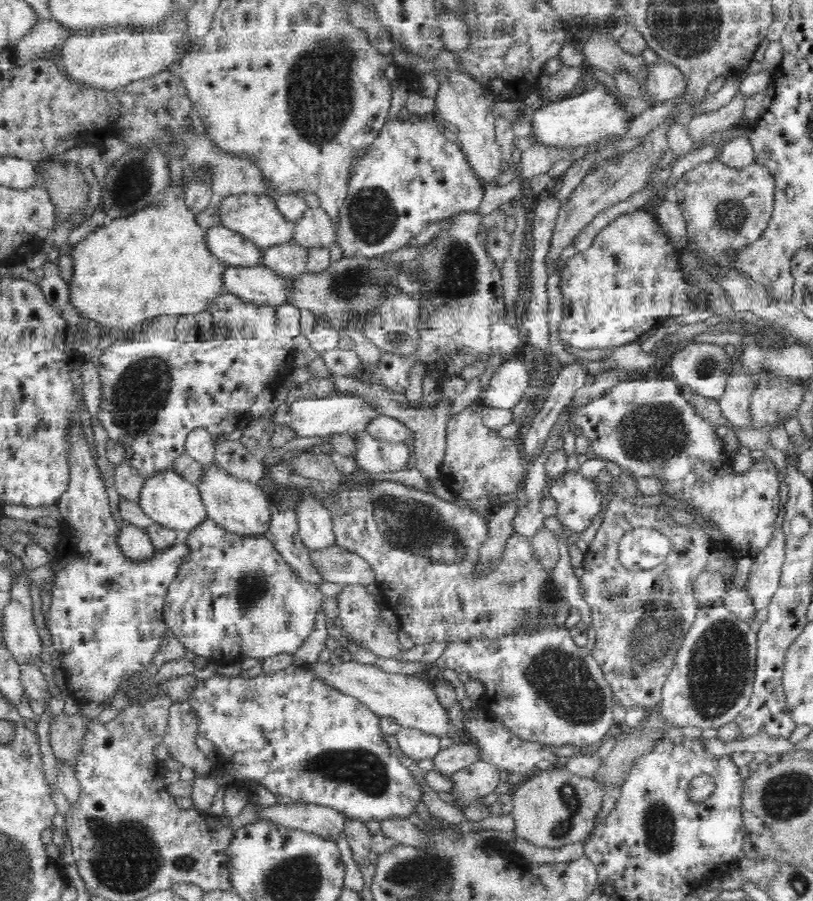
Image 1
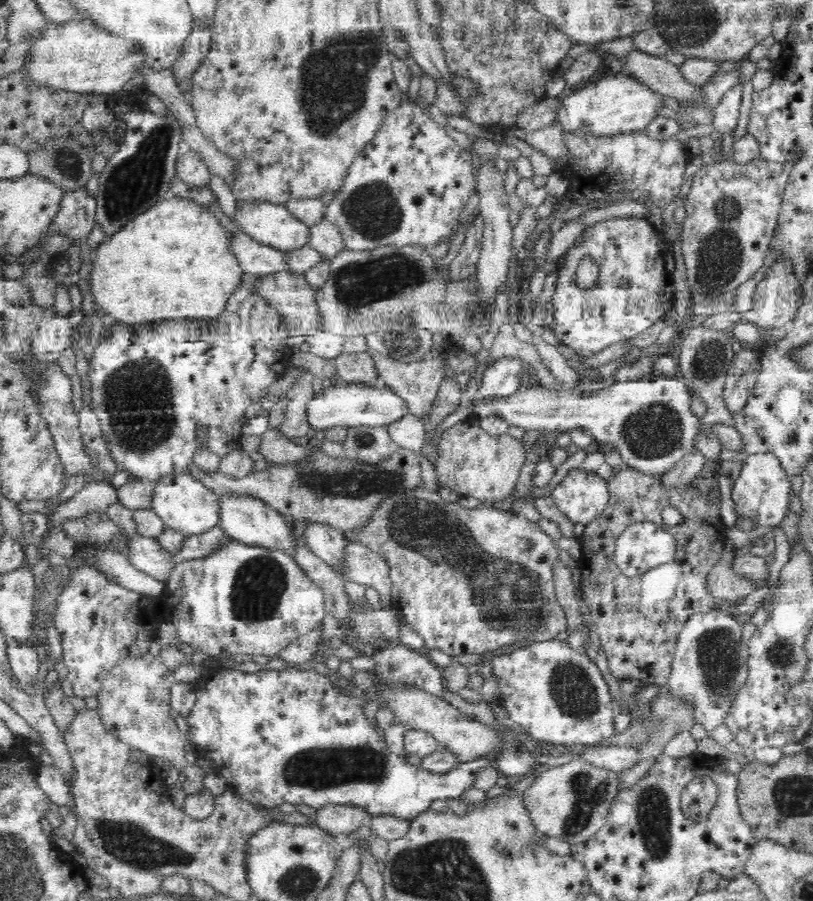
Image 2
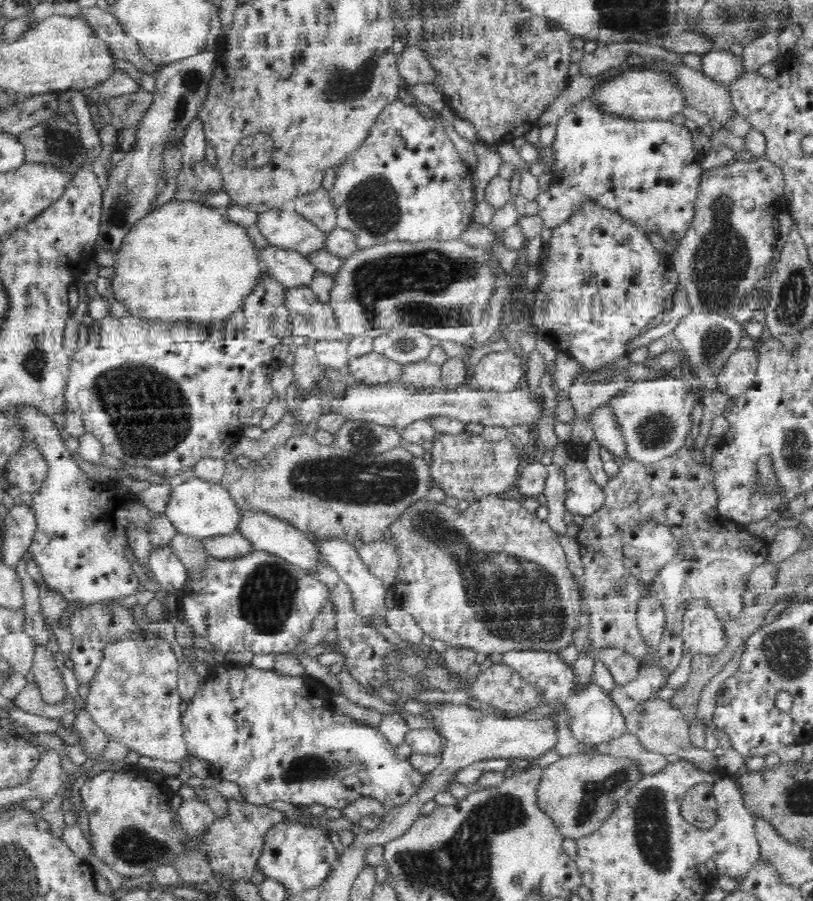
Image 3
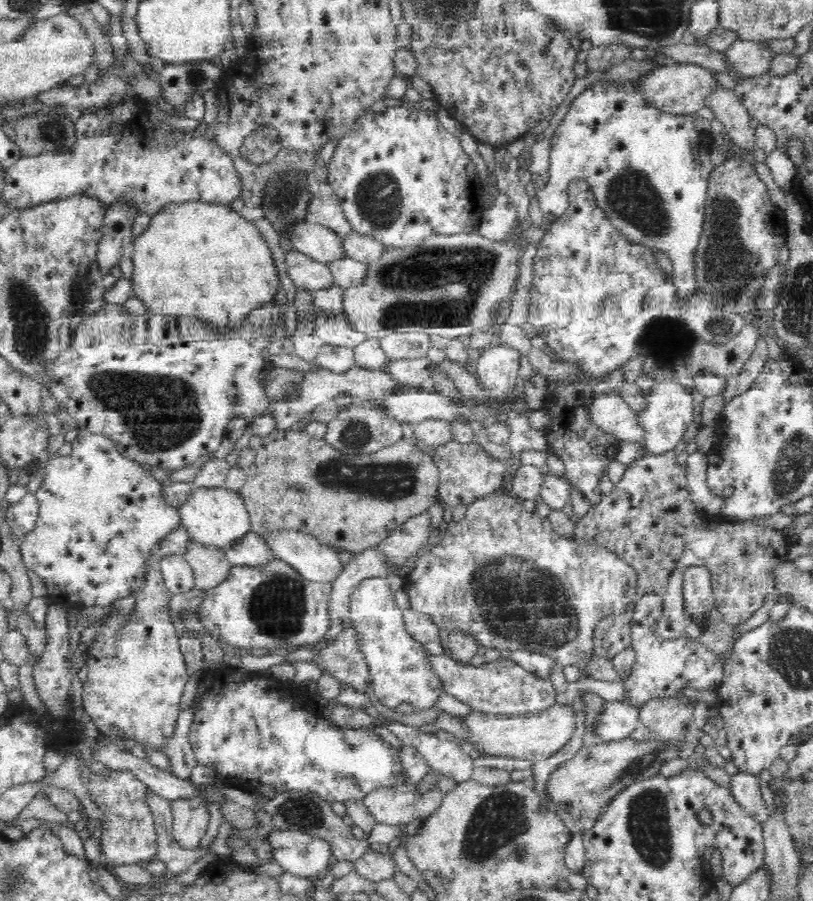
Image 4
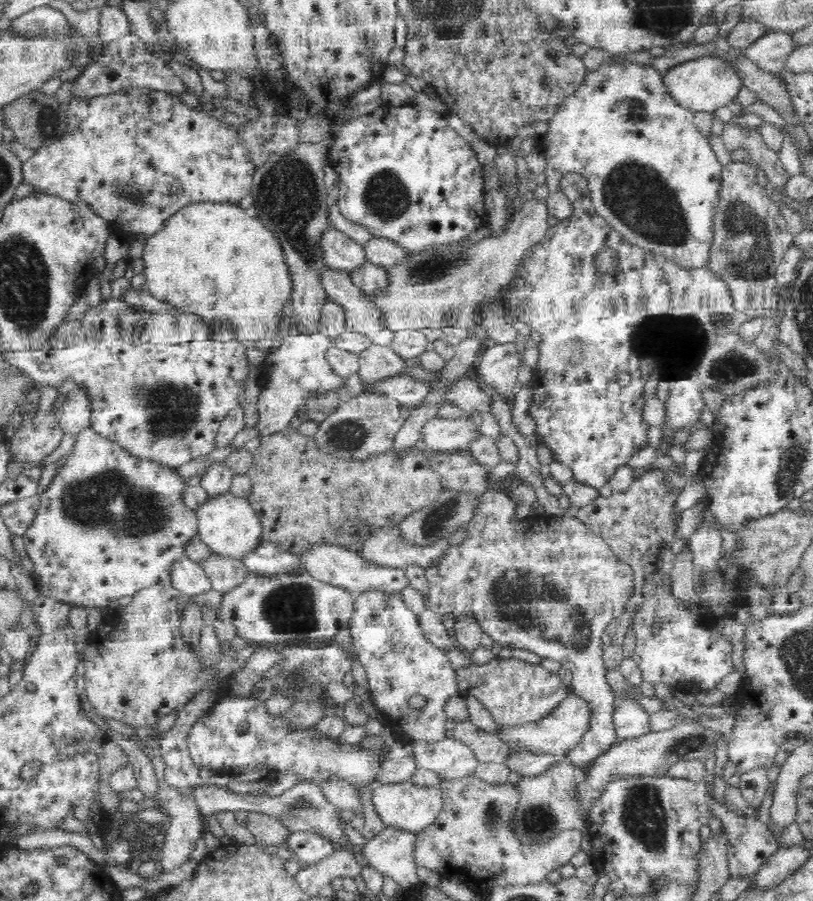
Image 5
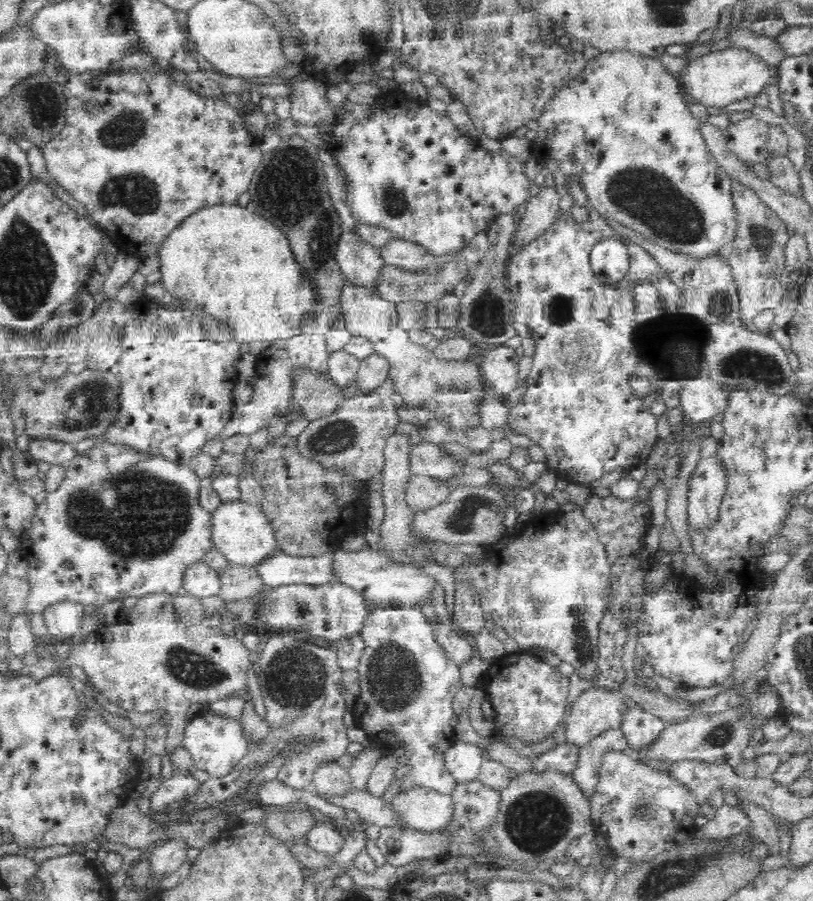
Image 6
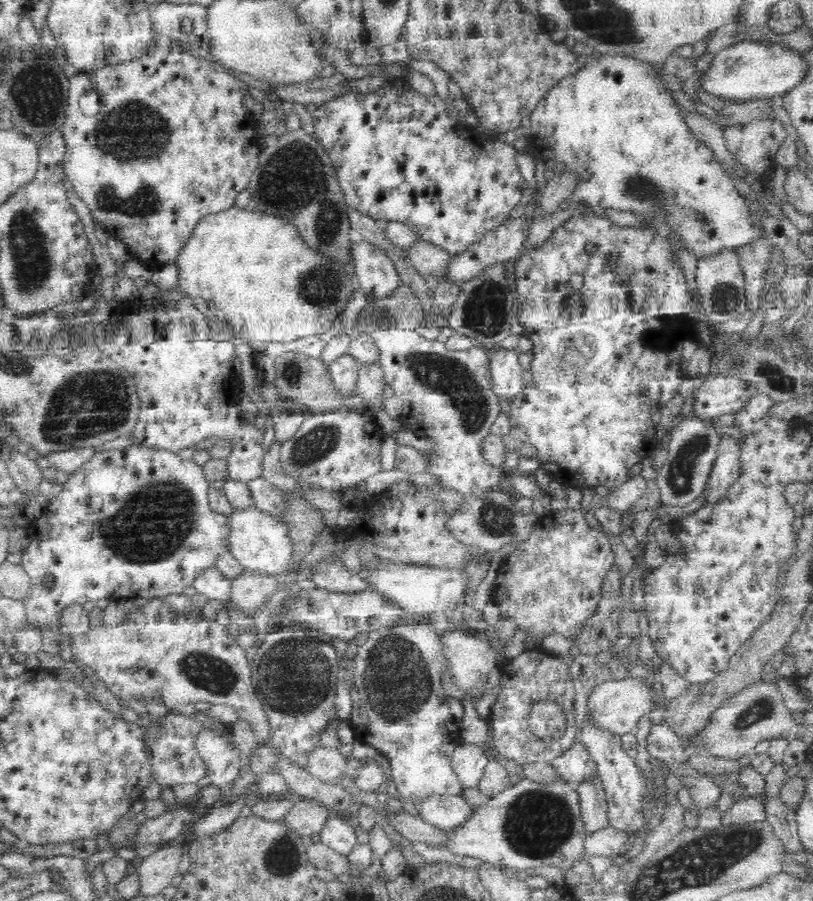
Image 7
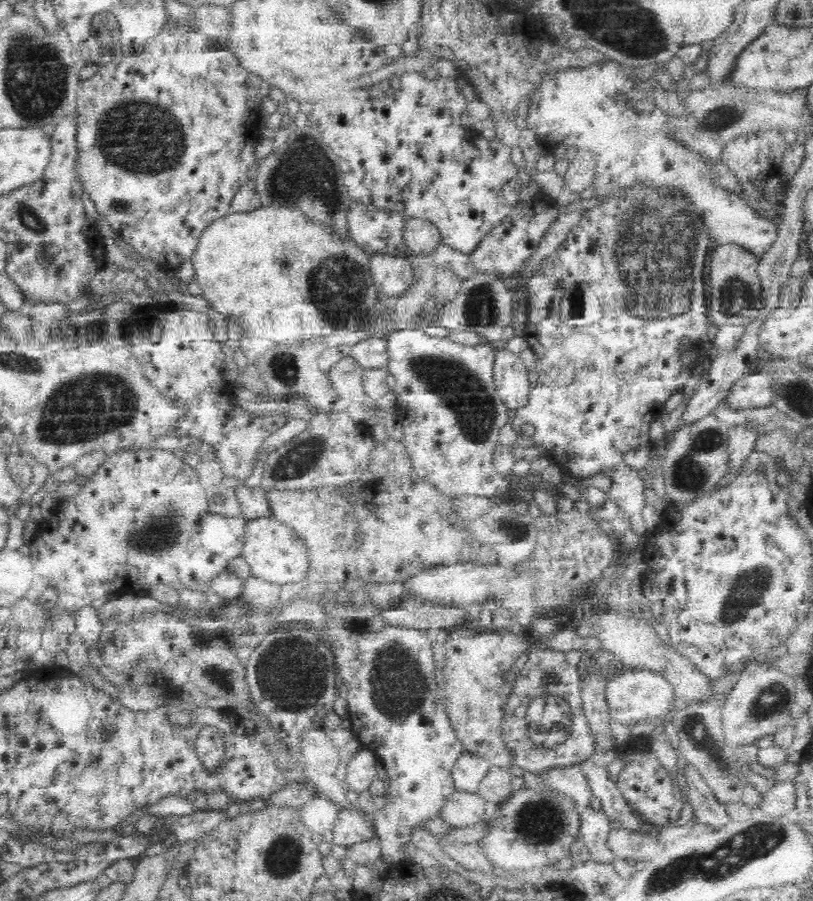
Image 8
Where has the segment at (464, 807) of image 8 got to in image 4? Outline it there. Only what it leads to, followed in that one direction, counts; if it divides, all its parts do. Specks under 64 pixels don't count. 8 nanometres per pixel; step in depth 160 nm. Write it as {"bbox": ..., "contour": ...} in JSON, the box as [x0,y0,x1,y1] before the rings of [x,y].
{"bbox":[363,783,443,828],"contour":[[[405,783],[376,788],[363,801],[378,824],[404,828],[414,820],[428,820],[428,816],[438,810],[443,796],[438,788],[421,792],[416,786]]]}

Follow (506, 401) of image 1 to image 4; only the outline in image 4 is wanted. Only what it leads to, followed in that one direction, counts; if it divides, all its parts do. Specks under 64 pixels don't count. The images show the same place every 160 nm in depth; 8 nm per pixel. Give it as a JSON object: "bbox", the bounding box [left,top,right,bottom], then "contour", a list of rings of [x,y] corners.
{"bbox":[473,342,521,396],"contour":[[[493,342],[482,354],[473,355],[476,361],[477,381],[498,396],[515,394],[521,352],[518,349]]]}

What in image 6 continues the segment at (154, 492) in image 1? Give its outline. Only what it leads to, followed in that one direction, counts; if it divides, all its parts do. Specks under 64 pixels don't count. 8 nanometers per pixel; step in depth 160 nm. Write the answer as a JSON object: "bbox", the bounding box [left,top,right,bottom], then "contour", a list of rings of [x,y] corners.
{"bbox":[213,501,281,567],"contour":[[[237,501],[224,503],[213,514],[213,542],[215,549],[224,555],[230,564],[239,566],[258,567],[266,563],[269,558],[281,551],[279,541],[277,540],[275,529],[271,526],[266,514],[260,506],[252,505],[246,502]]]}

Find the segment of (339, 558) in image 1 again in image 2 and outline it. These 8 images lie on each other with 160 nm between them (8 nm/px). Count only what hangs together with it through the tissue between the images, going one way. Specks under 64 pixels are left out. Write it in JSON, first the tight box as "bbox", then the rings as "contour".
{"bbox":[341,542,394,608],"contour":[[[349,542],[344,558],[341,575],[347,581],[376,589],[379,592],[381,608],[392,608],[391,590],[394,585],[387,558],[360,542]]]}

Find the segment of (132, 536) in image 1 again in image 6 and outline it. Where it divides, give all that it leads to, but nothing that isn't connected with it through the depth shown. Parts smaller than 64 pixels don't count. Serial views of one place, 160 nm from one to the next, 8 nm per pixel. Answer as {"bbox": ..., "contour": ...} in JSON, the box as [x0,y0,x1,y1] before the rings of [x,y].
{"bbox":[182,562,222,599],"contour":[[[200,562],[187,571],[182,592],[201,599],[206,596],[218,597],[221,589],[222,582],[219,573],[208,564]]]}

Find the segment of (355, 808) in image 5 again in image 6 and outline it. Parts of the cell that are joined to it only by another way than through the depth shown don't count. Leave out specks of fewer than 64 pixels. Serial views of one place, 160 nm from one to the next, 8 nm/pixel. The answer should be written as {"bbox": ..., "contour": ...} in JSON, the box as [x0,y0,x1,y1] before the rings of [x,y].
{"bbox":[311,761,354,798],"contour":[[[337,761],[322,763],[313,774],[311,788],[322,798],[342,796],[354,789],[349,777],[349,770],[342,768]]]}

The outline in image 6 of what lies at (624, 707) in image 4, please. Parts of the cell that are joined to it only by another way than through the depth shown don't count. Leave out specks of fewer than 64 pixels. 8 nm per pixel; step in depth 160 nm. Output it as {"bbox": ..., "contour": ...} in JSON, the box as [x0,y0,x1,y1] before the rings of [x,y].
{"bbox":[621,701,667,752],"contour":[[[631,701],[621,730],[628,739],[629,748],[638,752],[656,743],[656,738],[659,738],[667,725],[660,717],[644,711]]]}

